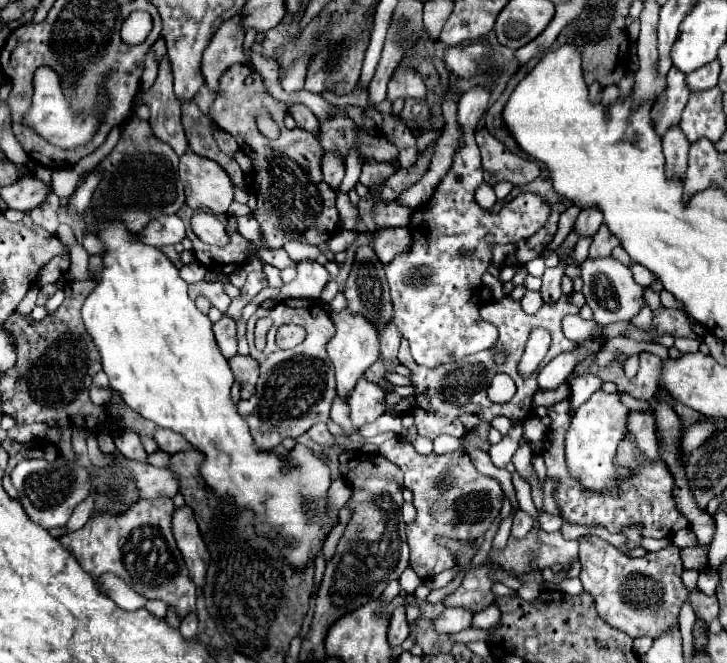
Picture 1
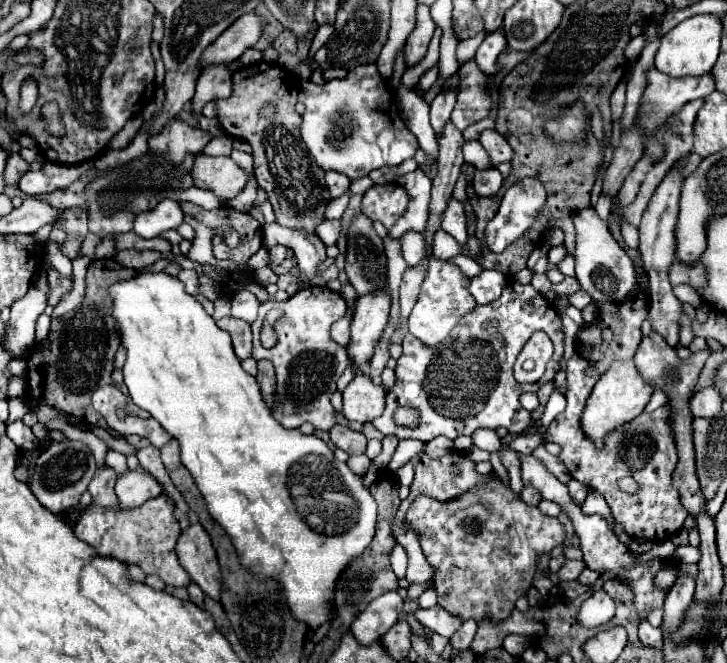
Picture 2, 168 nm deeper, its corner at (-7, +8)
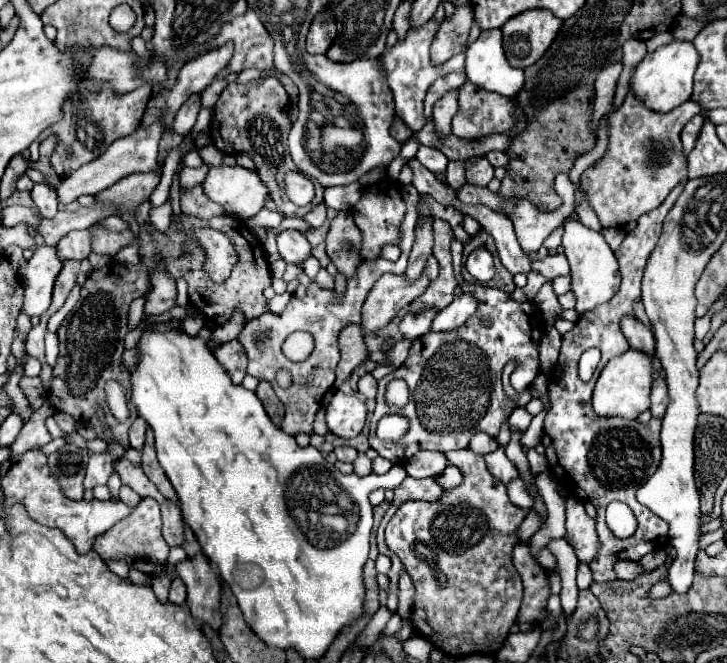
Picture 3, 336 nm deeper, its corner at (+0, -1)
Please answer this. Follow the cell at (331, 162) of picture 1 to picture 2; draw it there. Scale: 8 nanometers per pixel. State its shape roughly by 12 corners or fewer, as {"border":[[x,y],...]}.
{"border":[[326,172],[330,198],[346,192],[350,180],[338,172]]}

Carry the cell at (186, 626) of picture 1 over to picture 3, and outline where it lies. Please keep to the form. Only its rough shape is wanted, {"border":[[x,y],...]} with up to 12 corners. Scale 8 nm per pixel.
{"border":[[177,577],[171,581],[169,601],[183,605],[187,599],[187,589]]}

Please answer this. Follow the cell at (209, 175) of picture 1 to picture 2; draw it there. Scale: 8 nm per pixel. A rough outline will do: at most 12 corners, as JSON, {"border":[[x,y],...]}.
{"border":[[196,154],[194,186],[222,200],[238,196],[254,178],[230,156]]}

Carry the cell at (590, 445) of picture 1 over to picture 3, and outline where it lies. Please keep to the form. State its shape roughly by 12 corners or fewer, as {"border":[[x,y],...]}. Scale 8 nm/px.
{"border":[[629,349],[601,371],[599,417],[637,419],[649,409],[651,357]]}

